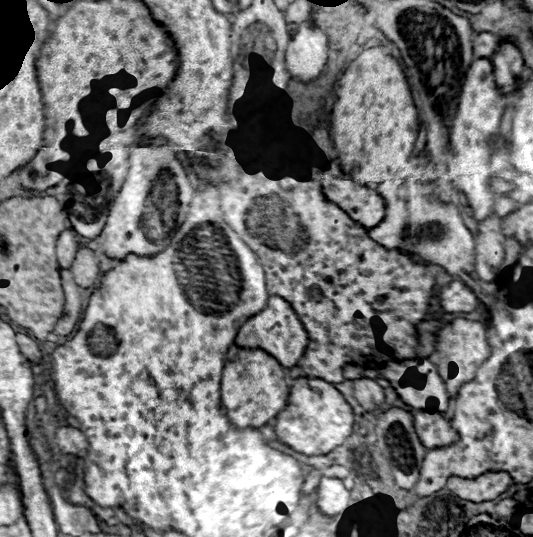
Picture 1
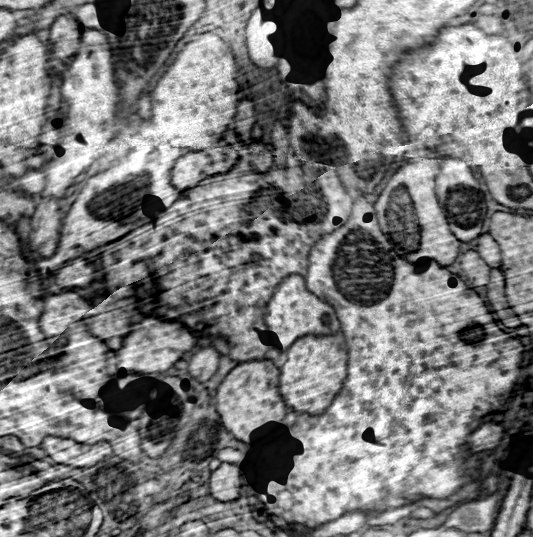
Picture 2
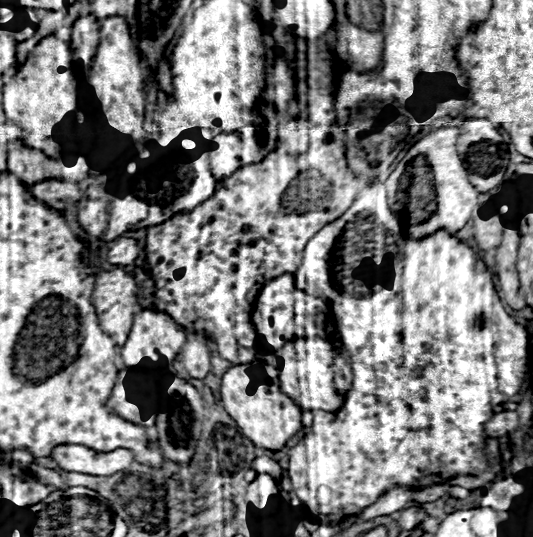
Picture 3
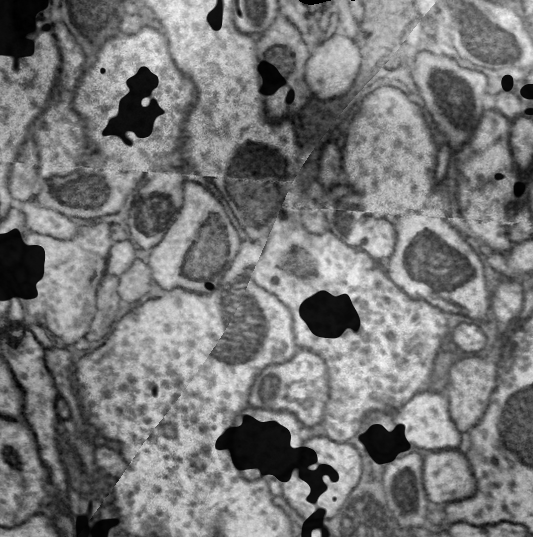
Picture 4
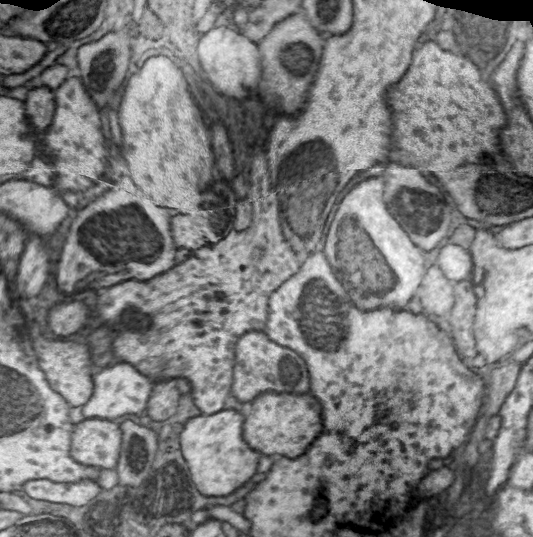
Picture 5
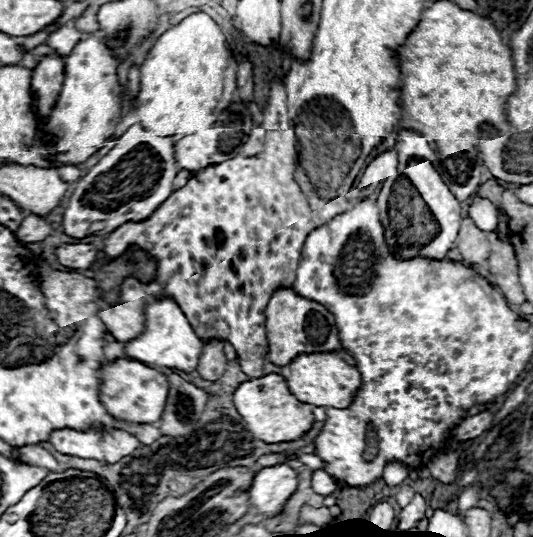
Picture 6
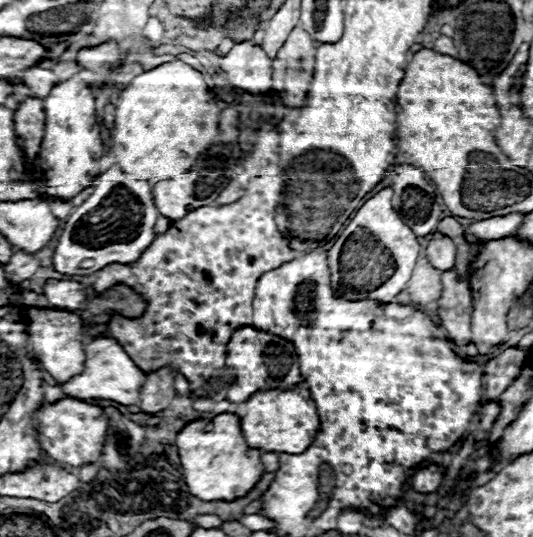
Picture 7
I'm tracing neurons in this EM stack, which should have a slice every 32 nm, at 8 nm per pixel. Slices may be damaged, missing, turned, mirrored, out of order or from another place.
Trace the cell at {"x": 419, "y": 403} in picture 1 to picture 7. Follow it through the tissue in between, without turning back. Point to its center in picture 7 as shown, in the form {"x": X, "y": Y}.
{"x": 112, "y": 377}

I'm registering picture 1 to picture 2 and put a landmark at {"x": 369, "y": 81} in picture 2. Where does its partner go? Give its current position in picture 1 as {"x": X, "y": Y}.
{"x": 191, "y": 74}

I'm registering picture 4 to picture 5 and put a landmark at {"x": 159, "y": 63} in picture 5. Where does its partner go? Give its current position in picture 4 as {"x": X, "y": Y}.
{"x": 386, "y": 93}

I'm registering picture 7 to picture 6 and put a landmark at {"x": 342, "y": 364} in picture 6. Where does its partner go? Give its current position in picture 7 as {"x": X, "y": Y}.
{"x": 299, "y": 398}

